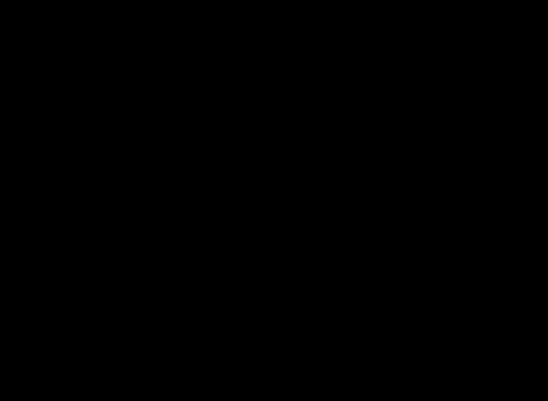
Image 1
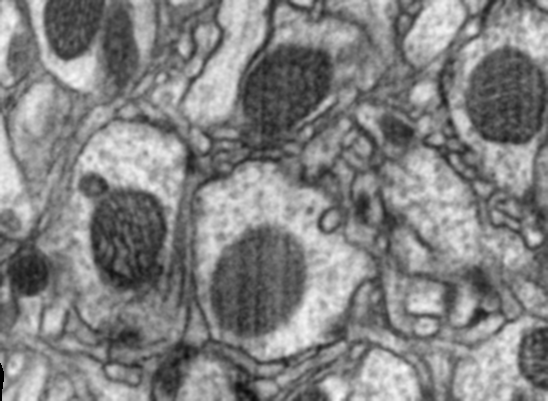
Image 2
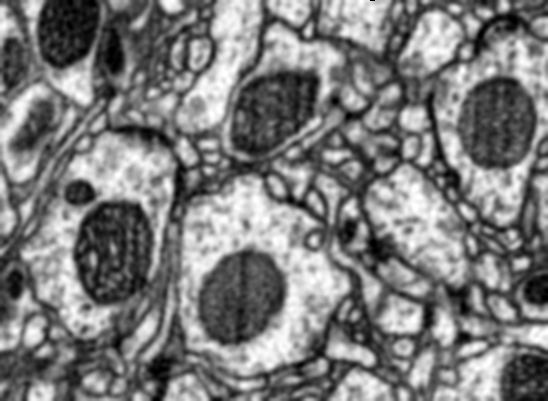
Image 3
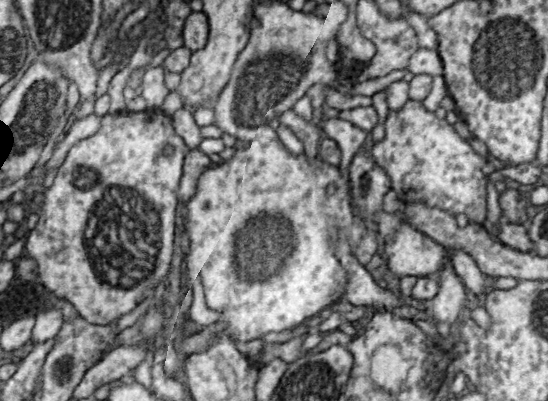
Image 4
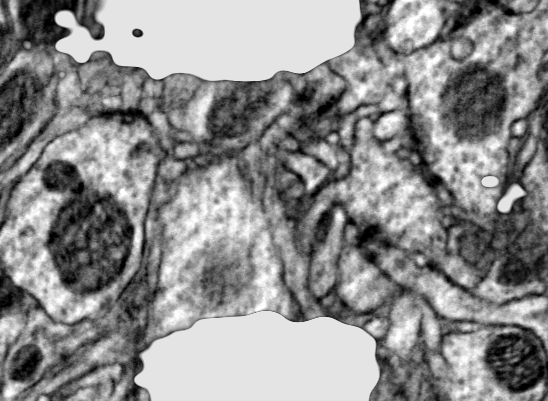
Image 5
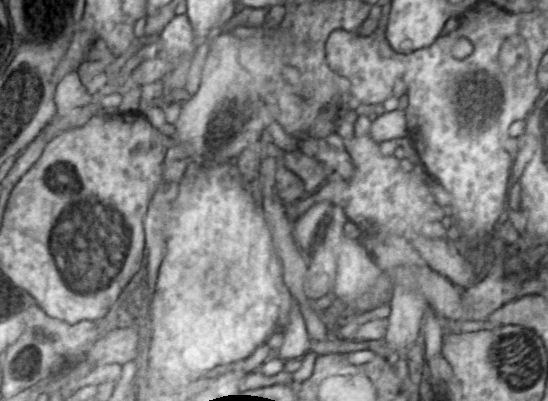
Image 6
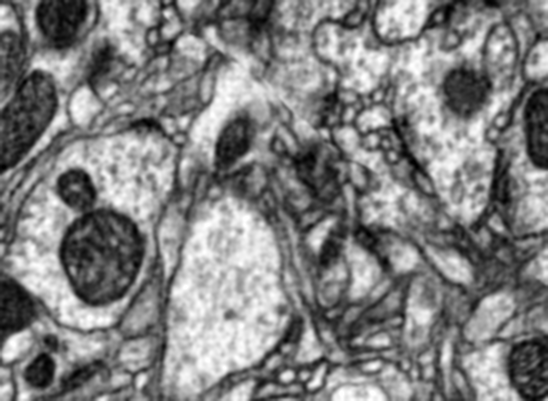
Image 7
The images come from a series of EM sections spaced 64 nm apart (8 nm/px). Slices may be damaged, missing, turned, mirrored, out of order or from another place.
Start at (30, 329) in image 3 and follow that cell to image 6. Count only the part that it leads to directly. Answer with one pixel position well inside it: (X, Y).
(4, 334)

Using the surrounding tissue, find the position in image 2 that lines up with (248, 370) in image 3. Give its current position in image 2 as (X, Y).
(267, 355)

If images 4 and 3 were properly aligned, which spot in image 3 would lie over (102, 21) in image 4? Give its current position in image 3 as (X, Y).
(107, 38)

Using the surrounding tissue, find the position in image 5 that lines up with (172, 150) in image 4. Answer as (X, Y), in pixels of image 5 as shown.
(147, 153)

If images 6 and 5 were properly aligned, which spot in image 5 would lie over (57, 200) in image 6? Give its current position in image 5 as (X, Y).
(57, 200)

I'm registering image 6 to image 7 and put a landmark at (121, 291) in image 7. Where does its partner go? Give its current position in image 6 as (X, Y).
(108, 282)

